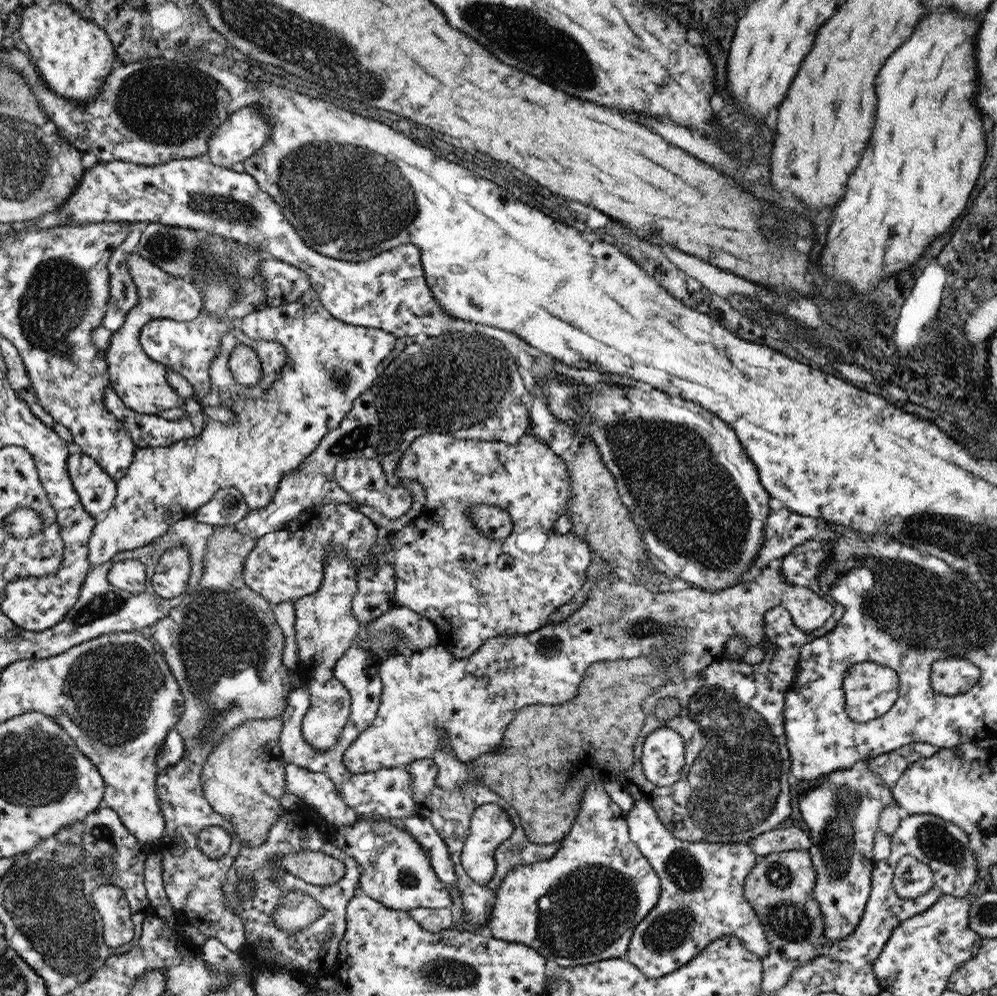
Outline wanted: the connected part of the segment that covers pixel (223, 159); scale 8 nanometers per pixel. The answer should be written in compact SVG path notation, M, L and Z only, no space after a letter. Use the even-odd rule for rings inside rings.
M242 107L230 114L228 118L230 118L230 124L226 124L226 128L222 128L222 132L218 132L218 136L214 136L214 152L210 152L210 163L233 168L234 163L243 162L260 149L262 144L268 142L268 138L272 136L272 125L268 121L268 117L262 115L260 111L256 111L254 107Z

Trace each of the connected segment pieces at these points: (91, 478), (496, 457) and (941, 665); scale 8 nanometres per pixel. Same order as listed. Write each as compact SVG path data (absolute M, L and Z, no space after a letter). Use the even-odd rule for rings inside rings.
M84 452L69 456L68 469L86 511L103 517L116 503L117 481L98 464L98 460Z
M431 433L414 440L410 444L408 450L402 452L400 460L398 461L395 474L399 477L399 482L404 482L404 479L416 479L422 484L425 494L427 495L427 504L418 516L407 526L401 528L396 532L396 535L390 537L390 541L384 545L384 558L386 562L394 568L394 576L396 590L396 600L399 605L414 610L420 613L427 619L430 619L436 625L439 633L438 642L442 647L446 647L449 657L456 657L458 659L465 659L472 656L484 642L497 637L514 637L527 636L535 632L539 628L548 624L548 617L556 609L568 603L570 599L580 590L580 587L586 582L586 573L588 572L588 565L591 563L589 556L588 544L574 536L574 534L564 534L562 536L554 532L554 523L560 515L566 512L568 507L570 495L570 472L567 470L566 457L554 453L550 446L546 445L540 438L525 435L518 440L518 444L508 444L498 441L481 441L478 439L459 439L458 437L448 436L444 434ZM479 505L487 505L490 507L500 507L505 510L511 518L513 524L513 531L510 536L503 539L490 539L484 533L480 533L472 519L466 515L466 512L472 507Z
M946 657L932 663L931 687L949 696L967 693L980 680L980 668L966 657Z

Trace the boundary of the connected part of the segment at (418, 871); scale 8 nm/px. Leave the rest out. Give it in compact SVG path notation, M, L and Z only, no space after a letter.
M359 817L350 825L342 825L337 833L339 848L355 859L360 870L361 888L373 900L380 901L383 906L396 911L410 911L418 908L442 909L454 904L452 894L448 892L445 885L438 879L433 865L430 863L430 854L425 850L408 831L402 828L399 820L390 818L371 819Z

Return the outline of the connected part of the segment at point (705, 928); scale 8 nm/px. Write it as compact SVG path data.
M644 800L634 802L626 820L629 838L648 860L660 882L660 899L657 906L634 928L625 955L628 961L637 966L647 978L658 979L678 971L678 968L688 964L700 951L722 936L736 936L738 940L742 940L746 950L754 952L760 959L768 956L770 943L764 934L760 919L744 897L746 876L750 875L758 860L749 843L709 844L680 841L662 824L654 807Z

